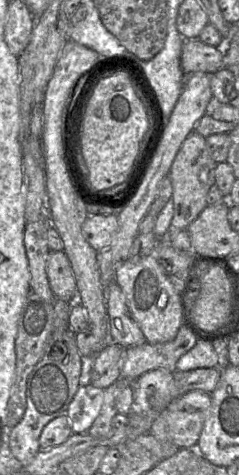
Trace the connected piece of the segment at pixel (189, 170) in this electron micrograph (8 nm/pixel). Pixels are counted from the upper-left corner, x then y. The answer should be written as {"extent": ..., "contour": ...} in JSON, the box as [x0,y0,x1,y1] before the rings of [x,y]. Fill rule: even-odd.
{"extent":[164,131,216,240],"contour":[[[192,131],[182,143],[168,174],[173,187],[171,198],[174,203],[174,214],[169,230],[164,235],[167,240],[172,232],[186,230],[208,205],[206,197],[210,187],[215,184],[216,165],[207,149],[205,137]]]}

